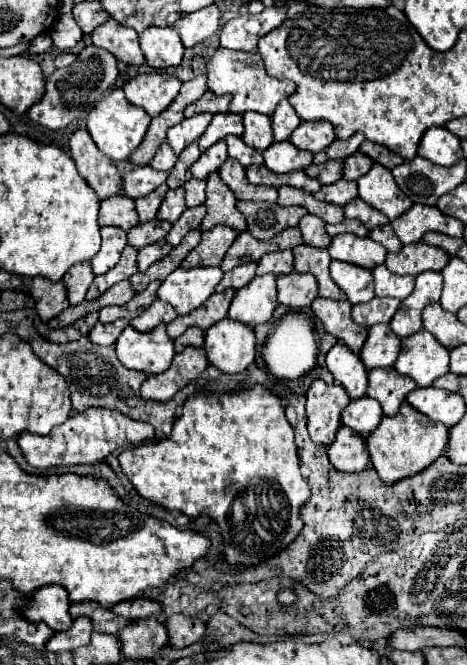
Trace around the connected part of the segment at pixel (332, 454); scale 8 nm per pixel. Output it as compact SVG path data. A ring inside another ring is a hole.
M339 427L327 455L331 465L343 473L359 473L369 465L365 439L355 431L349 431L347 427Z

